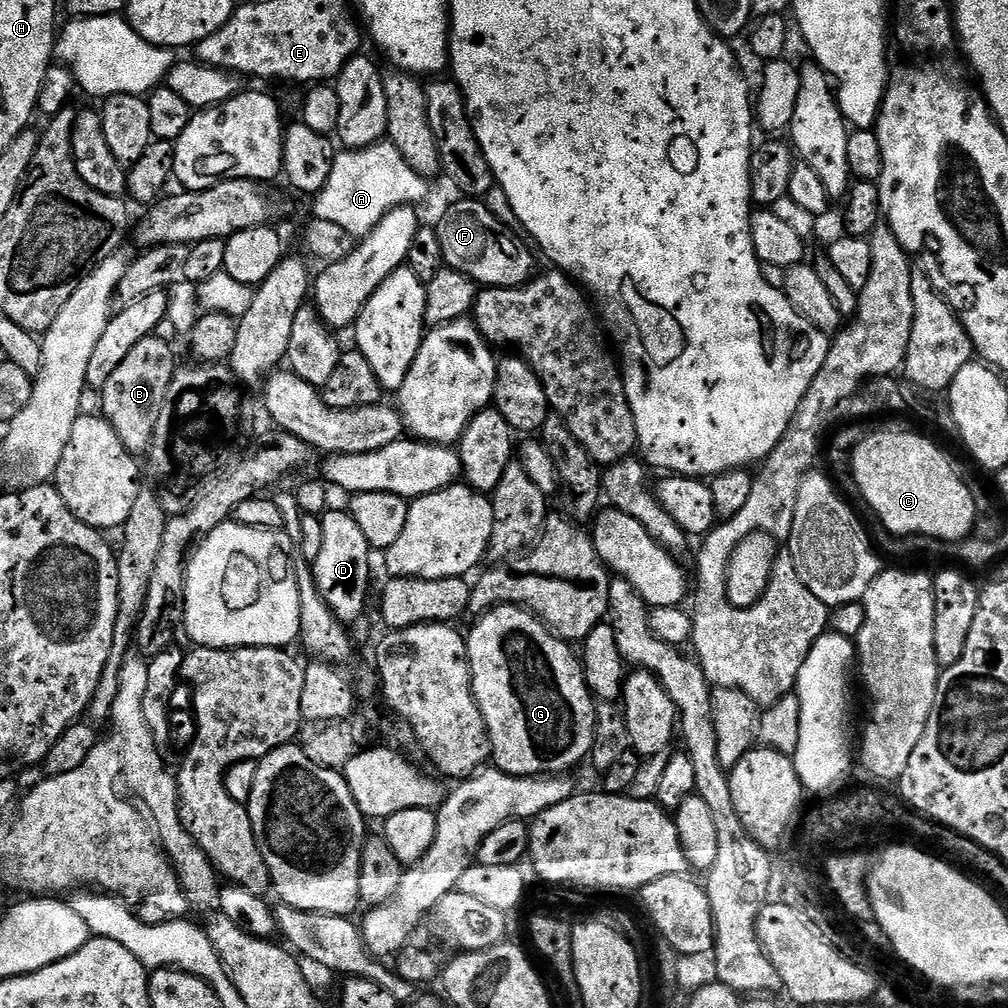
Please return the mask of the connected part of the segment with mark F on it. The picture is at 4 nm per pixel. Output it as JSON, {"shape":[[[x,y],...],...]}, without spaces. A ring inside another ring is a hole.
{"shape":[[[476,198],[460,201],[435,225],[447,267],[466,274],[484,288],[517,288],[534,275],[533,249],[523,244],[490,209]],[[532,251],[532,252],[531,252]]]}

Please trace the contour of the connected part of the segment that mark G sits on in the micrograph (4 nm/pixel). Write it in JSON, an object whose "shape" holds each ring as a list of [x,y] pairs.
{"shape":[[[501,604],[492,608],[475,621],[472,633],[467,633],[468,661],[472,667],[472,692],[476,696],[478,706],[482,710],[484,724],[488,727],[488,742],[490,745],[490,760],[501,772],[509,772],[515,776],[555,776],[567,773],[580,759],[589,755],[590,739],[594,736],[596,704],[592,692],[584,680],[584,670],[581,661],[571,652],[569,645],[559,639],[555,632],[538,616],[532,615],[527,608],[517,608],[515,604]]]}

